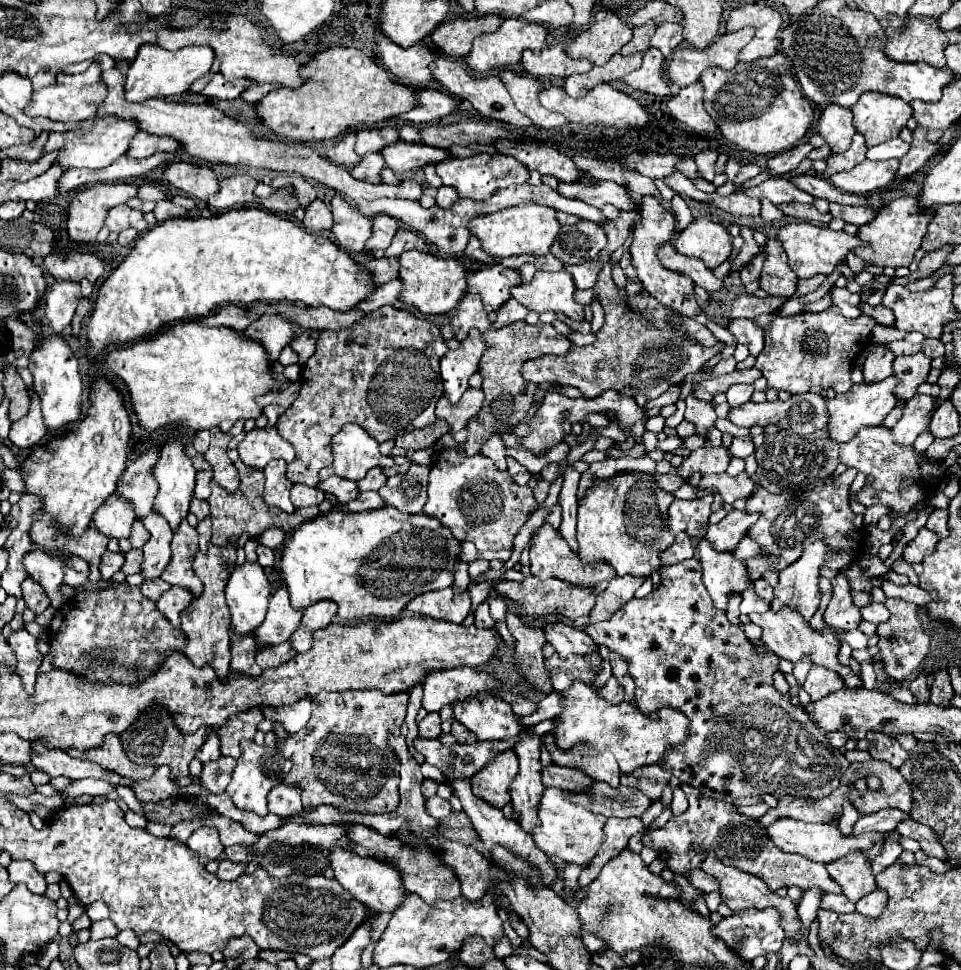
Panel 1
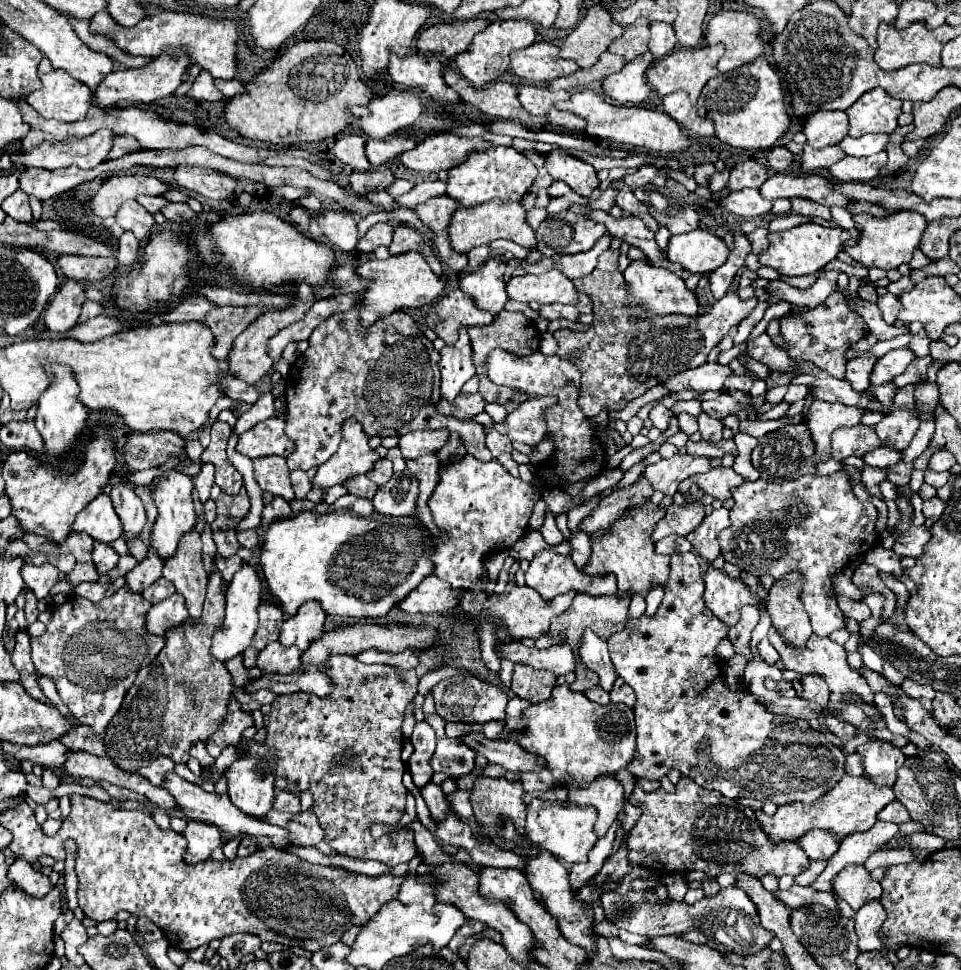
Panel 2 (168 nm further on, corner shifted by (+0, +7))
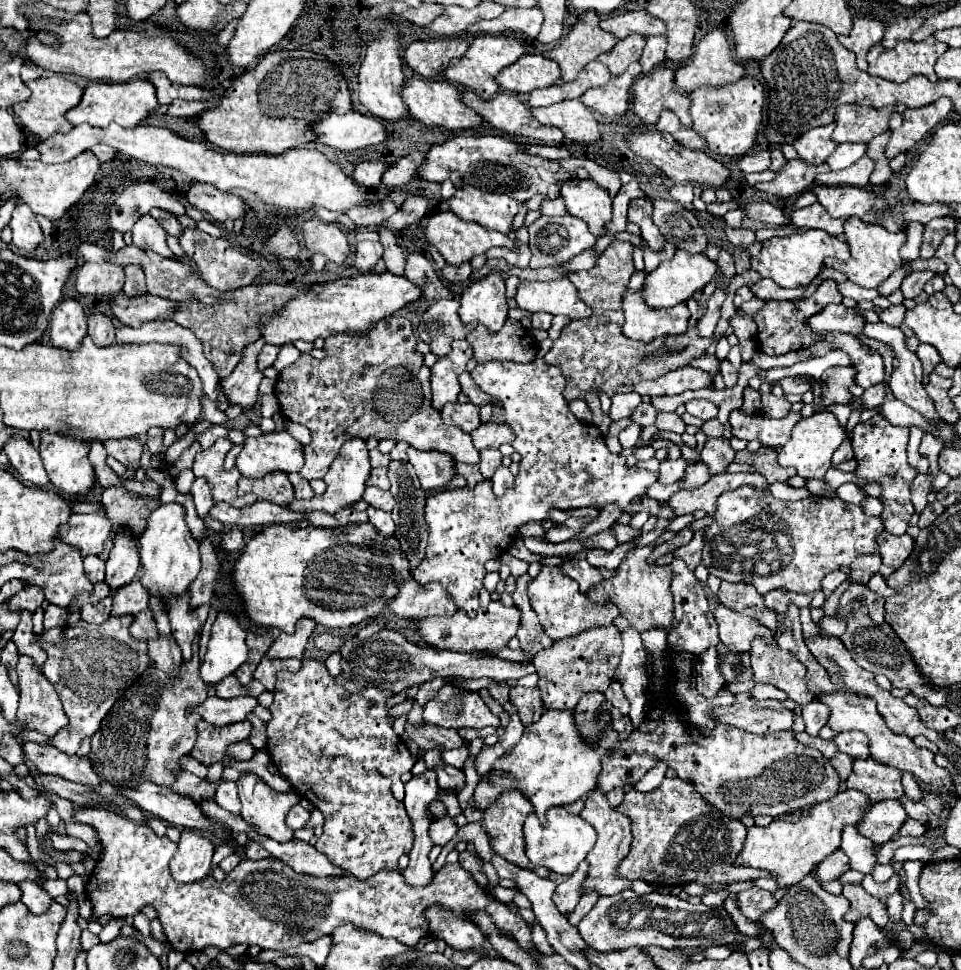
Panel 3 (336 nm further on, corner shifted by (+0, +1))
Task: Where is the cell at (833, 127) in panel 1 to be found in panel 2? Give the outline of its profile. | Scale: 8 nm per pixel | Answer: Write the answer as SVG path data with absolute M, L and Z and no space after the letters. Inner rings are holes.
M816 111L804 119L802 131L808 137L808 145L816 149L840 143L848 135L848 115L846 111Z

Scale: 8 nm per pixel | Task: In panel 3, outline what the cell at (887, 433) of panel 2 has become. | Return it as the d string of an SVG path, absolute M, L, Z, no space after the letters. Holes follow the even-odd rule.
M878 415L866 423L858 423L852 431L854 459L858 463L854 473L870 483L882 485L882 493L878 499L882 501L884 511L880 517L884 521L884 529L892 535L904 535L908 529L908 521L914 513L910 503L910 483L916 477L916 471L908 463L906 445L908 445L908 429L894 427L884 417Z

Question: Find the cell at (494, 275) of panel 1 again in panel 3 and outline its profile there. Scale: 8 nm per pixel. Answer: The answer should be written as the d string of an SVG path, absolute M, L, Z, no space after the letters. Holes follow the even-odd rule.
M490 273L484 279L472 281L462 297L458 317L464 323L480 323L488 333L498 333L506 321L508 303L504 297L504 279L500 273Z

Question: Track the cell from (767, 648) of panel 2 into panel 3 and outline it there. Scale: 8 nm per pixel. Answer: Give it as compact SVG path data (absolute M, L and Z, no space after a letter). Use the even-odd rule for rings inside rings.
M718 605L714 611L714 617L718 621L718 635L720 641L732 651L732 653L748 653L750 643L760 637L766 641L766 645L772 645L774 633L760 625L758 621L752 621L750 617L740 617L736 611Z

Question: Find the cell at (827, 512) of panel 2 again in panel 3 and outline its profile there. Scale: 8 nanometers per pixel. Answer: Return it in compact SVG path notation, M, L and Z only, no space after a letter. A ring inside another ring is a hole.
M740 487L736 491L722 493L716 503L714 521L704 529L706 545L702 549L702 565L722 581L750 583L760 595L772 589L786 589L794 593L820 591L820 581L840 565L850 565L856 555L876 553L876 535L882 533L882 519L870 517L860 505L846 503L842 499L808 497L794 503L780 503L774 497L758 497L752 487Z

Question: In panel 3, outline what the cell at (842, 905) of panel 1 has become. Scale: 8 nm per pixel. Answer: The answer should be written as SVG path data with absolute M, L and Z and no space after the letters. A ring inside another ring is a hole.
M752 887L752 889L746 889L746 891L738 891L736 903L738 903L738 909L742 911L742 915L746 919L756 921L756 917L760 917L760 913L772 909L778 901L768 891Z

